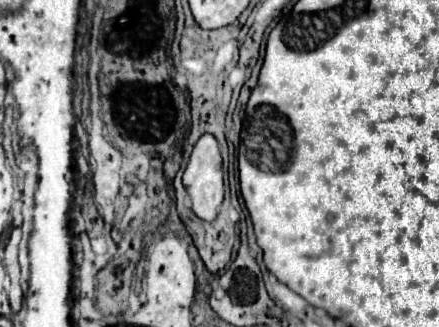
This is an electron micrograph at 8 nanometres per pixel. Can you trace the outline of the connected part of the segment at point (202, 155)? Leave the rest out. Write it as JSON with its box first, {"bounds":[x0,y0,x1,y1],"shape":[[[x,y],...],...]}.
{"bounds":[183,134,223,222],"shape":[[[203,134],[183,172],[183,186],[193,202],[191,210],[205,222],[217,218],[217,208],[223,202],[223,170],[221,154],[215,136]]]}

